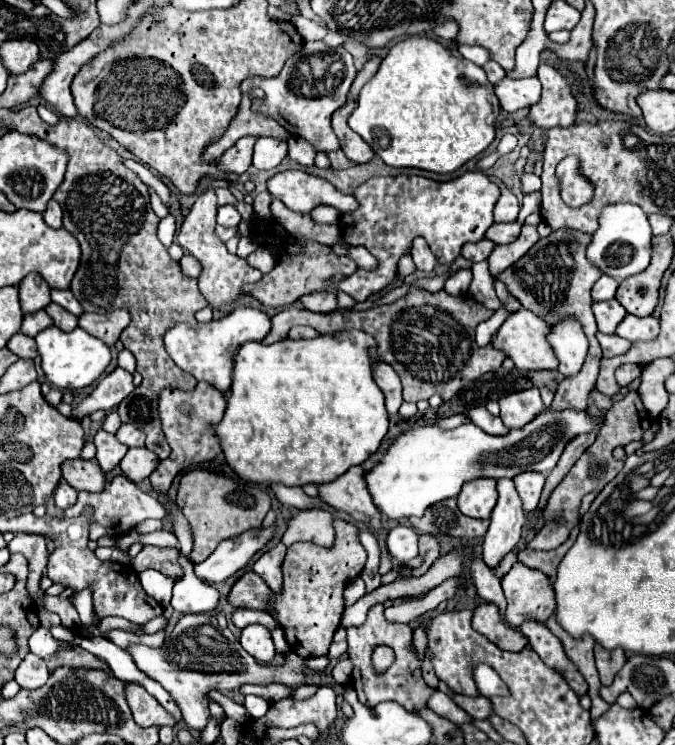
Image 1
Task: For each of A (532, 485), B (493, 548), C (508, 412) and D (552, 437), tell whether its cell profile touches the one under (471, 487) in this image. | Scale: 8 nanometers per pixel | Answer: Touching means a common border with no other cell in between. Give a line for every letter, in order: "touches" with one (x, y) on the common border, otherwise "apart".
A: apart
B: touches (496, 500)
C: apart
D: touches (474, 478)

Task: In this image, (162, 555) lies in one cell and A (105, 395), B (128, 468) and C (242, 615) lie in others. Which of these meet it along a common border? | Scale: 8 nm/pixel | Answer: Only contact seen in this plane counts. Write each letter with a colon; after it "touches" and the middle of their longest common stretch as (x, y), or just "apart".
A: apart
B: apart
C: apart

